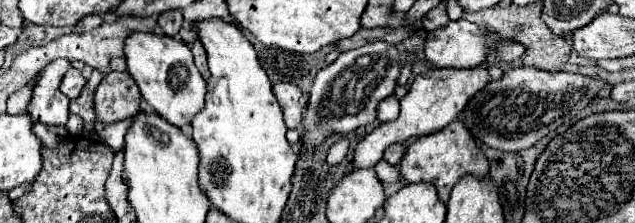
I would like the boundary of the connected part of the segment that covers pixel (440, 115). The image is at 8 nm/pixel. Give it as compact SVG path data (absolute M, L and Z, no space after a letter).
M482 63L474 69L454 69L454 67L444 67L444 69L430 69L422 75L418 75L410 87L410 91L400 99L400 117L396 121L388 121L378 125L370 135L366 135L366 139L362 139L356 147L354 153L354 161L352 167L360 169L360 167L374 167L388 145L392 143L404 143L422 135L428 135L432 131L444 129L444 125L452 123L458 113L464 109L464 105L476 95L476 91L480 91L486 83L490 81L488 75L488 63Z

